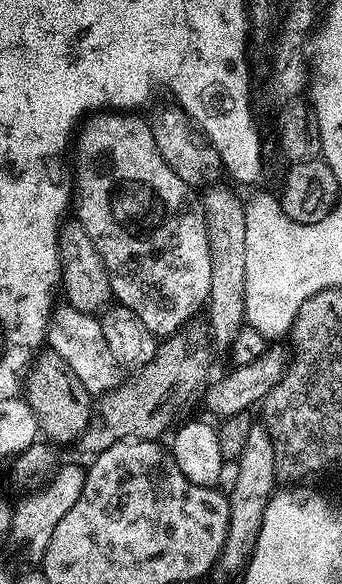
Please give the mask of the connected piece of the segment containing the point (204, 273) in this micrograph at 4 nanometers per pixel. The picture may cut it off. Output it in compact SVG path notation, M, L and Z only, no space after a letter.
M103 110L90 115L78 129L73 151L75 150L75 166L73 165L73 200L75 203L75 216L80 224L95 242L95 250L105 263L105 269L109 271L109 285L113 291L112 299L116 303L127 306L127 310L135 310L139 314L143 326L151 330L158 338L168 338L180 333L181 328L197 311L206 307L211 290L211 250L210 242L207 240L206 216L200 199L191 194L191 186L185 182L166 163L159 148L155 143L152 125L137 116L135 112L124 112L121 110Z

